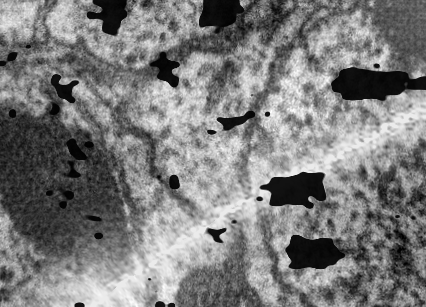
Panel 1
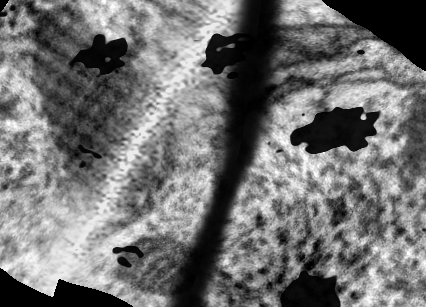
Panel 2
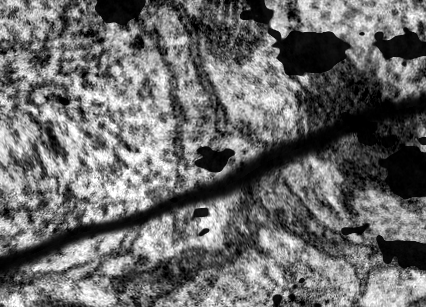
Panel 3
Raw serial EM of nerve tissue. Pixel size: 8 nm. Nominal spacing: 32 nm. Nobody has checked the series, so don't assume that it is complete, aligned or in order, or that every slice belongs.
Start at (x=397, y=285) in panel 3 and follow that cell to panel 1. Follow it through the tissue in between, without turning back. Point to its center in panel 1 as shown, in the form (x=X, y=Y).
(x=7, y=20)

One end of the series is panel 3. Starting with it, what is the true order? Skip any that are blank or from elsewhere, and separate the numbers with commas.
3, 2, 1

